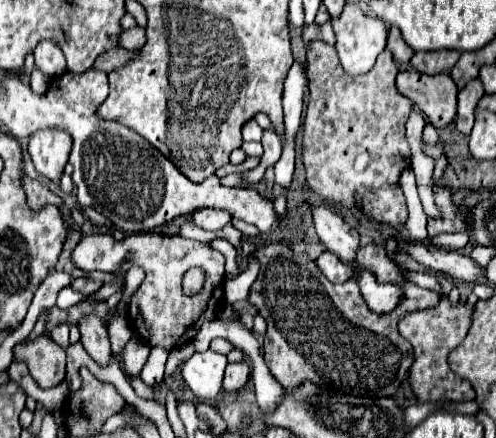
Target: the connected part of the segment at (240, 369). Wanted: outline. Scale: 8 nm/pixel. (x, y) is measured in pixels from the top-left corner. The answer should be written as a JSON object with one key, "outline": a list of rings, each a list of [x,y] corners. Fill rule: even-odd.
{"outline":[[[246,361],[228,363],[226,375],[224,375],[224,393],[238,393],[250,379],[250,373],[252,373],[252,369]]]}

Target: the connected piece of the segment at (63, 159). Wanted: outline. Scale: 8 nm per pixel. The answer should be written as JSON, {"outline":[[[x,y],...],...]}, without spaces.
{"outline":[[[40,131],[30,137],[28,153],[38,175],[60,183],[64,165],[68,163],[72,141],[64,131]]]}

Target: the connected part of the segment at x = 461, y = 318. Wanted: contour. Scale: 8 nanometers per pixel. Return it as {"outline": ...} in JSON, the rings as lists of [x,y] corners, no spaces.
{"outline":[[[446,297],[432,307],[432,309],[422,309],[406,315],[398,329],[404,339],[412,343],[414,349],[414,363],[410,367],[410,383],[420,401],[464,401],[464,399],[474,399],[474,389],[472,385],[456,377],[456,373],[450,371],[448,367],[448,355],[452,349],[456,349],[468,329],[470,329],[470,317],[472,317],[472,307],[466,305],[450,305]]]}

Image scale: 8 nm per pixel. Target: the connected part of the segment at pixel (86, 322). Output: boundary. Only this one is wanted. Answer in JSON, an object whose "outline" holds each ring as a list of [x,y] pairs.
{"outline":[[[88,315],[82,321],[78,321],[78,327],[80,327],[80,341],[84,349],[98,365],[106,367],[112,359],[112,353],[110,353],[110,341],[104,329],[104,321],[96,315]]]}

